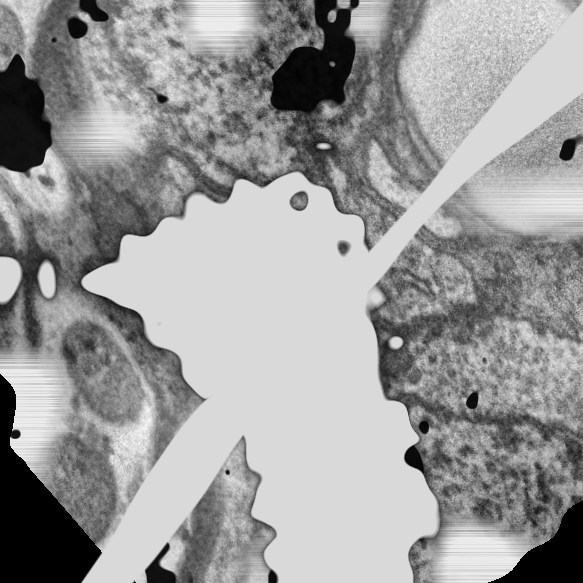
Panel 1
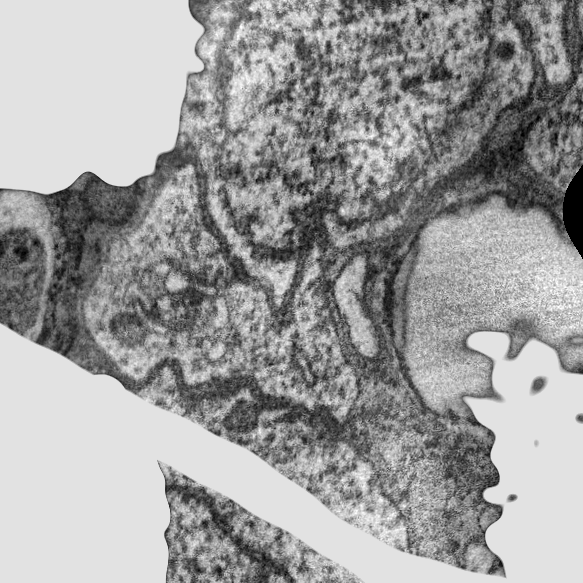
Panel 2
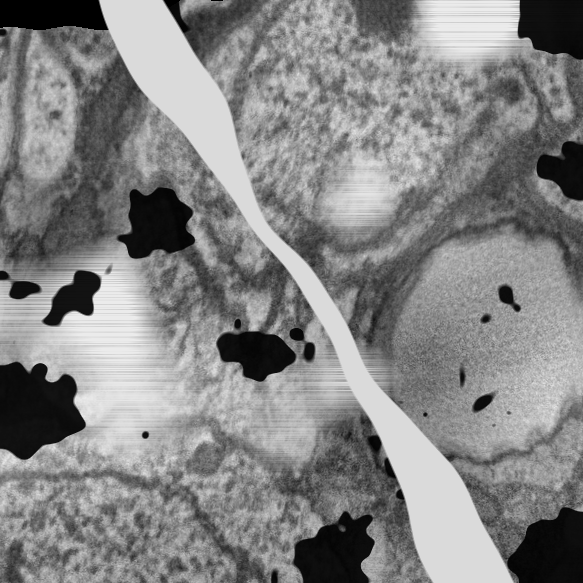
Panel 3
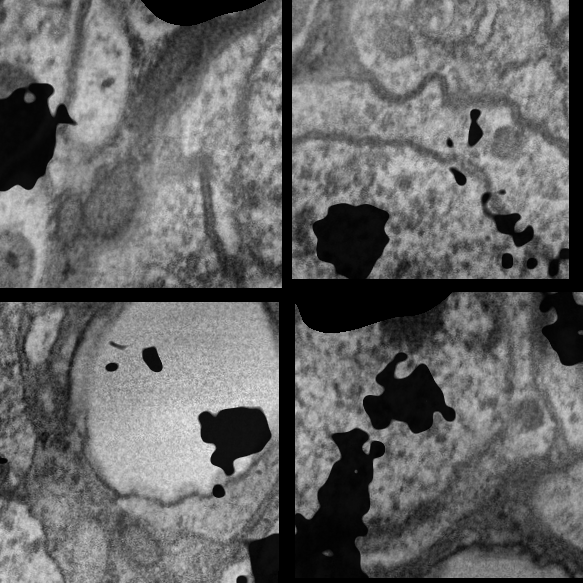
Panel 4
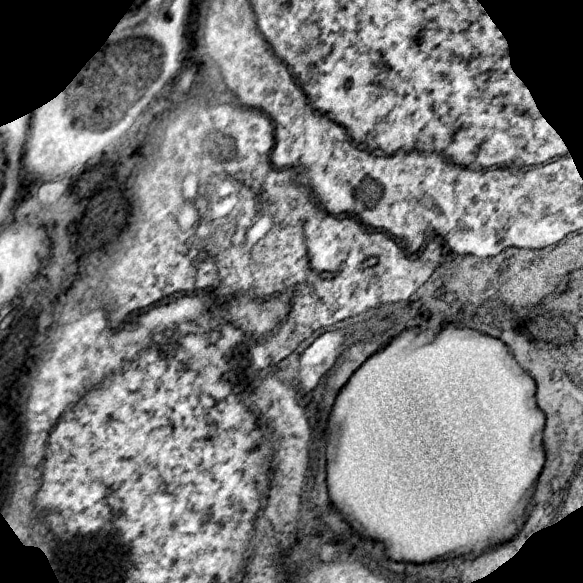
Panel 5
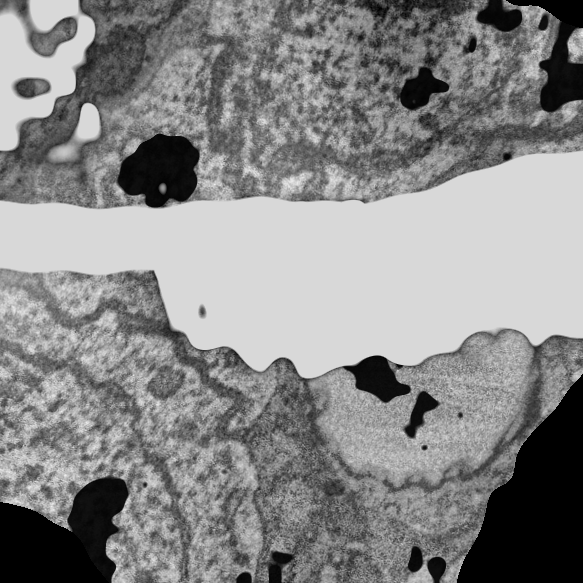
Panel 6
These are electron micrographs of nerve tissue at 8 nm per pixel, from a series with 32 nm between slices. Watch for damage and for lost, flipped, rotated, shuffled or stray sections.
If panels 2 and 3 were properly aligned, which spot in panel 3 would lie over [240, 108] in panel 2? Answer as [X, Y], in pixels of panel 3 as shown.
[246, 135]

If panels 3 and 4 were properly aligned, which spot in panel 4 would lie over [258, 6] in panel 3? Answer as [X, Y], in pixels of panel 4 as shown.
[264, 18]

